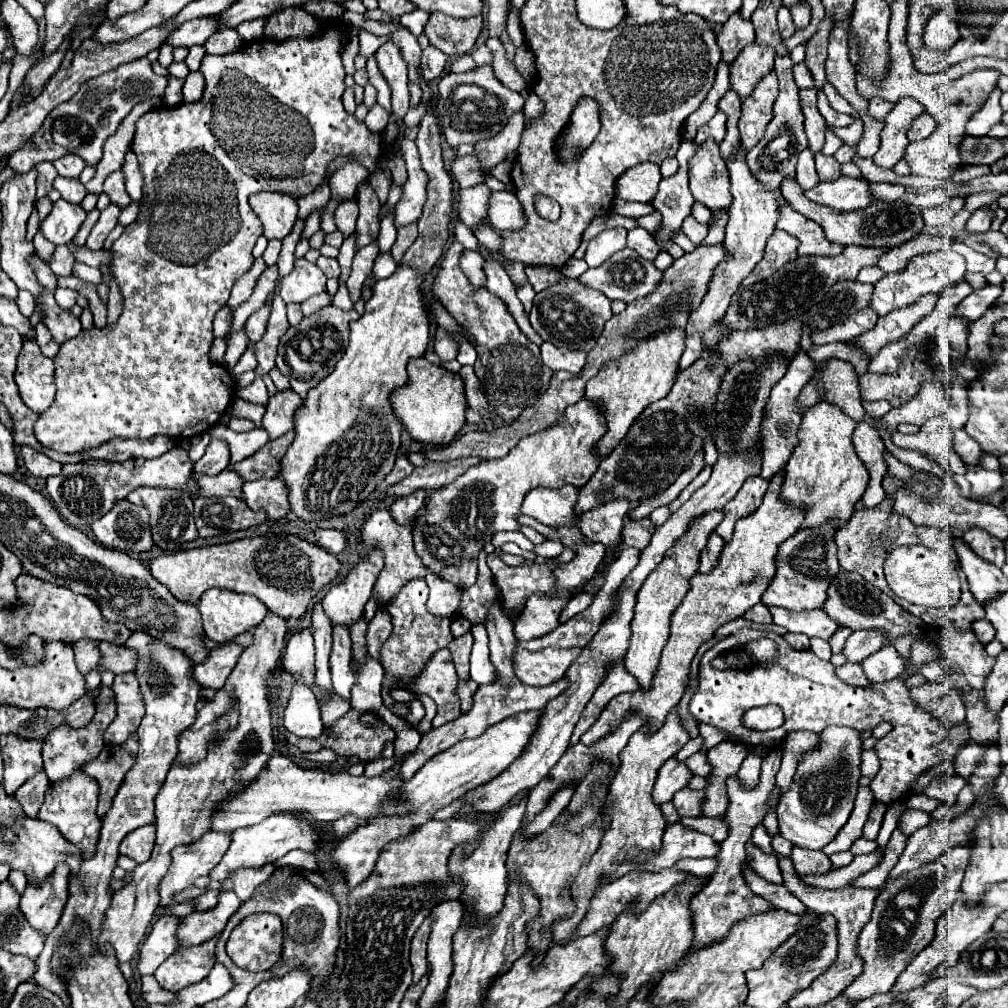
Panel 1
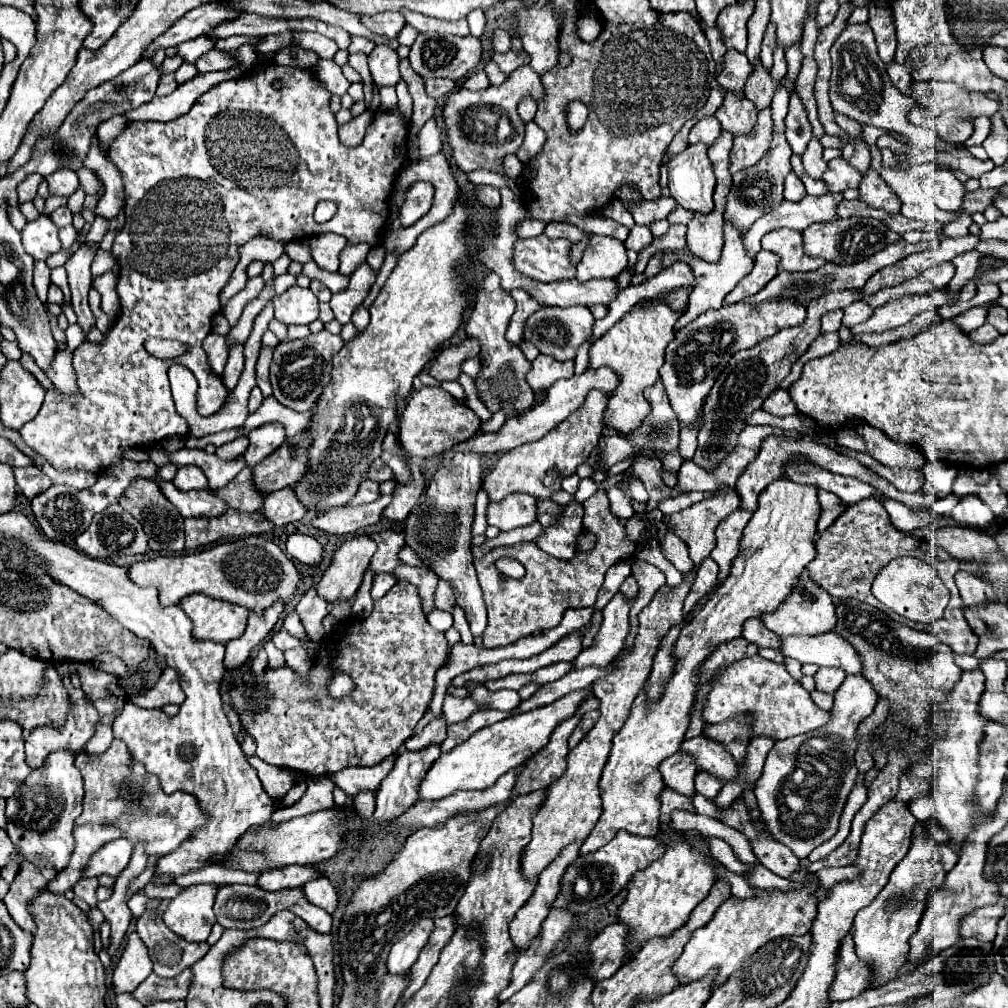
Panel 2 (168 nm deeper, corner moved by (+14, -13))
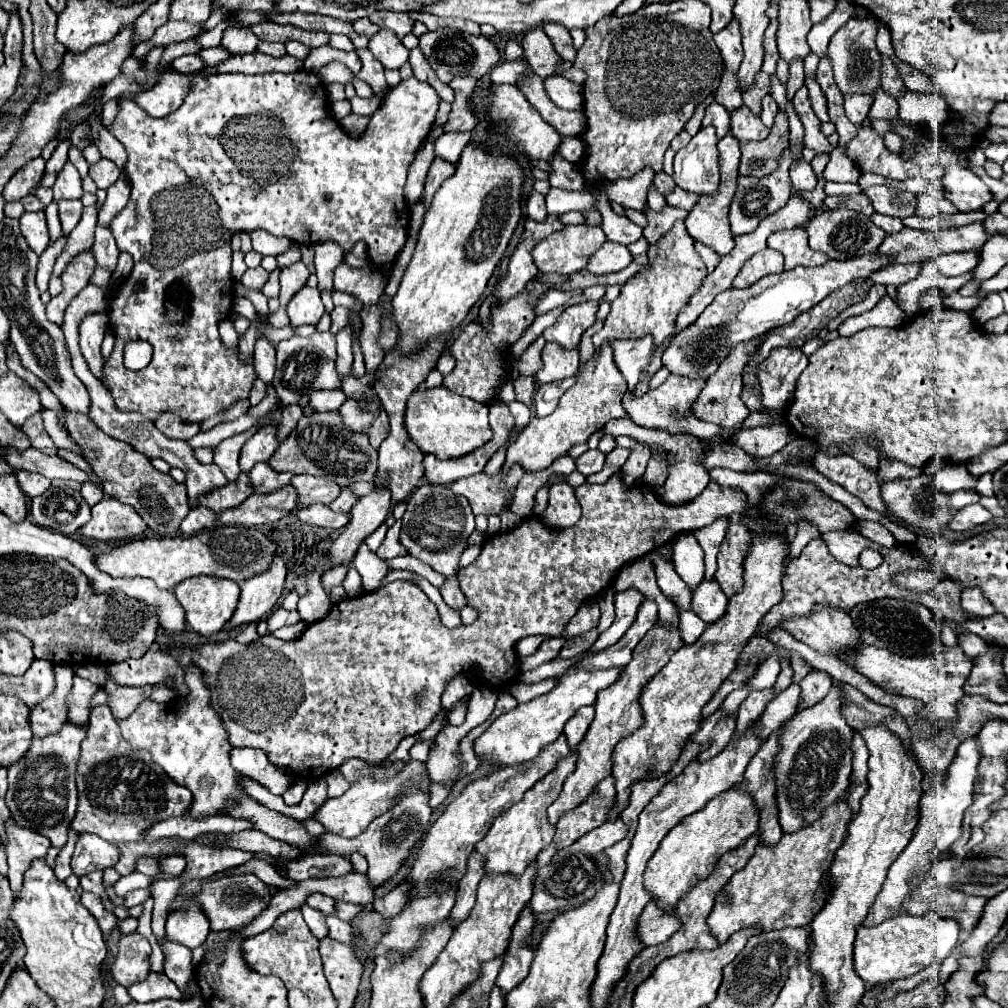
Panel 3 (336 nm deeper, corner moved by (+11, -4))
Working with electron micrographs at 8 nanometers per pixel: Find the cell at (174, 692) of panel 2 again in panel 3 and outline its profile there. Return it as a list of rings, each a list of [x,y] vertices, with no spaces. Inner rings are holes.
[[[107,681],[105,691],[109,693],[109,707],[113,711],[113,717],[123,719],[123,717],[131,715],[137,709],[137,705],[151,695],[153,687],[151,685],[145,685],[145,687],[121,687],[121,685],[113,683],[113,681]]]

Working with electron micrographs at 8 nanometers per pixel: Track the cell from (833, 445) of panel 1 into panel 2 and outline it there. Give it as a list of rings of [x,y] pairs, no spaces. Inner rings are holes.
[[[774,480],[760,496],[760,506],[754,512],[752,520],[748,522],[748,526],[744,528],[742,540],[740,540],[740,554],[736,556],[736,560],[732,562],[732,570],[730,576],[714,590],[714,594],[708,598],[708,602],[702,606],[700,612],[696,612],[692,616],[690,622],[686,622],[680,630],[680,636],[672,648],[672,656],[676,658],[676,668],[670,676],[670,680],[666,680],[664,684],[664,692],[662,696],[652,702],[650,706],[648,696],[646,696],[646,686],[642,688],[642,692],[636,696],[630,716],[624,724],[624,728],[616,734],[614,738],[614,746],[610,752],[610,758],[602,770],[602,778],[600,778],[600,792],[602,792],[602,816],[598,820],[598,824],[594,826],[594,830],[590,832],[590,836],[584,840],[580,854],[586,856],[598,848],[602,848],[604,844],[608,844],[618,830],[626,830],[632,834],[641,836],[655,836],[660,828],[660,802],[658,796],[664,790],[664,780],[662,774],[658,772],[658,764],[672,756],[674,752],[680,750],[680,744],[684,740],[684,732],[688,730],[690,724],[690,712],[694,706],[694,694],[698,690],[698,666],[724,642],[730,642],[734,638],[742,636],[742,628],[744,622],[750,618],[760,618],[762,614],[770,614],[774,610],[778,610],[778,606],[790,596],[794,580],[798,580],[798,576],[804,572],[804,568],[814,560],[816,556],[816,522],[818,522],[818,512],[820,512],[820,504],[818,504],[818,490],[814,486],[802,486],[802,484],[794,484],[790,480]]]

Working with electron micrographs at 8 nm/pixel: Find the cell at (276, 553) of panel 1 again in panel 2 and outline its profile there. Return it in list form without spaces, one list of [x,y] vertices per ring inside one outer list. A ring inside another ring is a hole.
[[[246,536],[224,542],[202,552],[180,556],[158,556],[144,562],[134,562],[128,568],[128,578],[138,586],[154,586],[162,606],[178,604],[184,596],[202,592],[218,600],[240,604],[262,614],[276,600],[290,600],[298,588],[300,574],[290,558],[272,542],[260,536]]]

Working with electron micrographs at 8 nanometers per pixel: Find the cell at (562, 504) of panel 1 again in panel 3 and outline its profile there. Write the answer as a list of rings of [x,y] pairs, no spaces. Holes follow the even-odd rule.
[[[513,467],[505,479],[501,479],[501,473],[495,477],[487,477],[483,473],[459,479],[457,483],[451,483],[451,491],[457,491],[457,495],[465,495],[469,499],[469,505],[475,515],[501,515],[509,511],[509,505],[513,501],[513,493],[517,483],[523,477],[521,467]]]

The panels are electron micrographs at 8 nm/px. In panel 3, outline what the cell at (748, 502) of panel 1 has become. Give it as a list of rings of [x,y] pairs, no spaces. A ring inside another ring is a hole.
[[[731,519],[725,541],[719,547],[715,573],[727,597],[733,595],[733,591],[741,589],[741,555],[745,555],[745,539],[749,539],[749,531],[743,519]]]

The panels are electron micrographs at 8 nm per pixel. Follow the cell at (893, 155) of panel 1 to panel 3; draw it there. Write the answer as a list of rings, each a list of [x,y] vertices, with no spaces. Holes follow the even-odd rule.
[[[875,185],[865,189],[867,197],[871,199],[877,213],[893,215],[893,217],[911,217],[915,213],[915,195],[909,191],[891,189],[887,185]]]

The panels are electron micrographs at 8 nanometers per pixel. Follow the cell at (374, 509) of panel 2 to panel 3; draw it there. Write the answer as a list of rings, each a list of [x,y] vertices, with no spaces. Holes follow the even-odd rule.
[[[313,505],[313,507],[305,507],[299,509],[295,513],[299,517],[299,521],[309,523],[309,525],[317,525],[317,527],[325,527],[325,529],[341,529],[349,523],[349,513],[341,513],[341,511],[333,511],[329,505]]]

